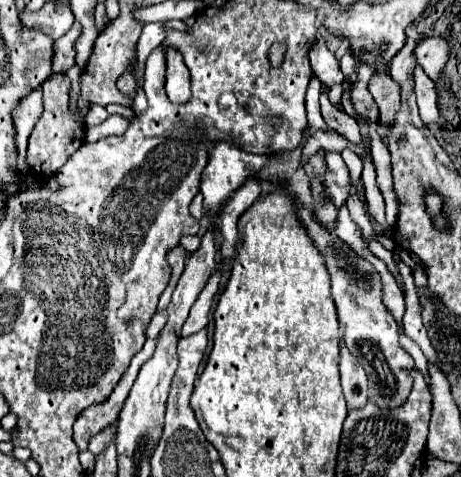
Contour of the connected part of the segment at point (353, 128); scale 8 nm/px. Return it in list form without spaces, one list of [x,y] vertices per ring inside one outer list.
[[[321,93],[321,113],[323,113],[323,119],[325,119],[325,123],[329,125],[329,129],[345,135],[345,139],[347,139],[349,143],[353,143],[353,145],[361,145],[361,143],[363,143],[363,137],[361,137],[361,133],[359,133],[357,121],[355,121],[353,117],[349,117],[347,113],[335,109],[335,107],[329,103],[329,99],[327,99],[325,93]]]

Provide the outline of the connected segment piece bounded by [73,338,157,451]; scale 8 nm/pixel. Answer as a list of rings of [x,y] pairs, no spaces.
[[[147,338],[141,351],[134,355],[131,360],[129,369],[125,371],[125,375],[121,377],[121,381],[117,383],[117,389],[111,393],[111,399],[105,403],[105,405],[93,405],[89,409],[85,409],[75,425],[73,425],[73,439],[77,443],[77,447],[81,451],[87,451],[87,445],[89,445],[89,439],[93,435],[97,435],[101,429],[105,429],[107,425],[113,425],[117,419],[119,419],[119,413],[121,413],[121,407],[123,407],[123,401],[127,399],[129,395],[129,389],[139,373],[141,366],[151,358],[157,339]]]

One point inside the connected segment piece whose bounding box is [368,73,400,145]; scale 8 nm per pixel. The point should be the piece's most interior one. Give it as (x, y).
(385, 91)

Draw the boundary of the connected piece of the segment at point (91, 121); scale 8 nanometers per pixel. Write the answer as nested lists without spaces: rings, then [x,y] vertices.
[[[93,105],[93,107],[89,109],[89,113],[85,115],[85,125],[99,125],[99,123],[103,123],[107,117],[109,117],[109,115],[107,115],[107,111],[105,111],[103,107]]]

